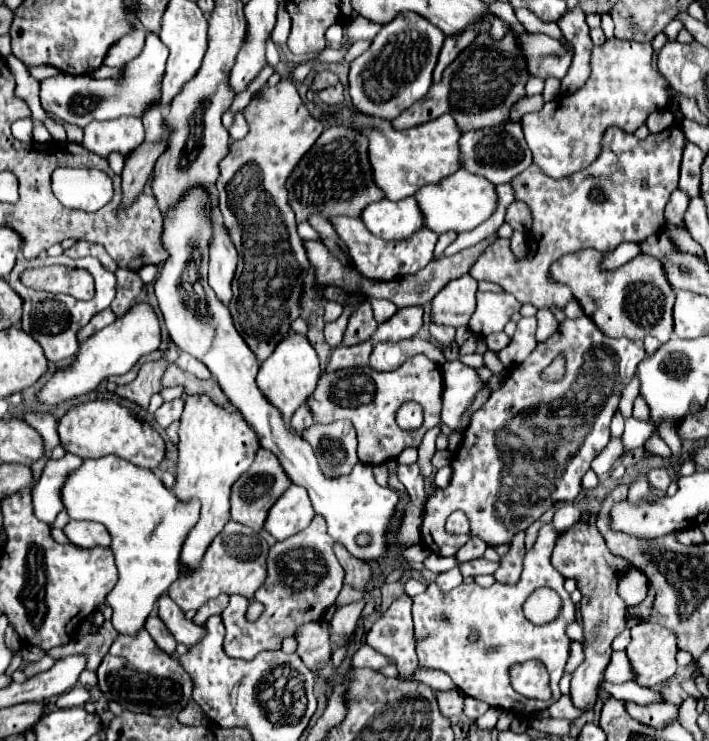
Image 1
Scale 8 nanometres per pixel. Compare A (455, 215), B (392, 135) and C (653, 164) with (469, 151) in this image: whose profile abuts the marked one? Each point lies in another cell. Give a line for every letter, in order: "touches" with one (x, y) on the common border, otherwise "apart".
A: touches (478, 175)
B: touches (459, 150)
C: touches (521, 172)

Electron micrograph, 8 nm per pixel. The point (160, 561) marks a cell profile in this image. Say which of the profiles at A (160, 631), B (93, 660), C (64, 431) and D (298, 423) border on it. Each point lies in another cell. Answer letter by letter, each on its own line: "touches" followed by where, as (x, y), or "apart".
A: touches (147, 619)
B: touches (114, 627)
C: touches (121, 458)
D: apart

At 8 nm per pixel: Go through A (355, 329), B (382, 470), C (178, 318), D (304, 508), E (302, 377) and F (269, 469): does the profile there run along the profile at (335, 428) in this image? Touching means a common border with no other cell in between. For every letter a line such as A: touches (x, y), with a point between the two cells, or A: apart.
A: apart
B: apart
C: touches (319, 464)
D: apart
E: apart
F: apart

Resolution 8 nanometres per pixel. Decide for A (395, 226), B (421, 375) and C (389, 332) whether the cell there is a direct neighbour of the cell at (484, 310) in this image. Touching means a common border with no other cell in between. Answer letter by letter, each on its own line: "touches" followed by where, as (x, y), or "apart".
A: apart
B: apart
C: apart

